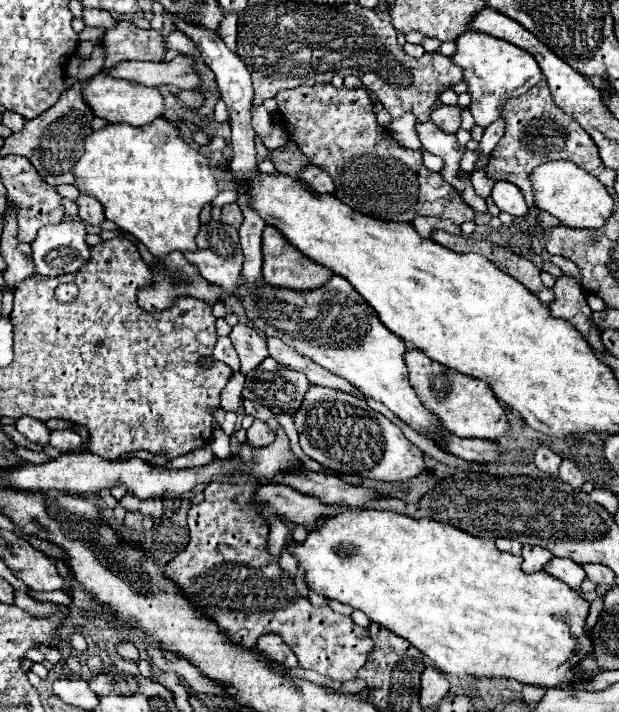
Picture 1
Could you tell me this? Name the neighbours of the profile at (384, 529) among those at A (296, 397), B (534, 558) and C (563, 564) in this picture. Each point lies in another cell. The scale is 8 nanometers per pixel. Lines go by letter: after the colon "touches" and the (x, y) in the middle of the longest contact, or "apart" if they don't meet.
A: apart
B: touches (525, 571)
C: touches (559, 579)

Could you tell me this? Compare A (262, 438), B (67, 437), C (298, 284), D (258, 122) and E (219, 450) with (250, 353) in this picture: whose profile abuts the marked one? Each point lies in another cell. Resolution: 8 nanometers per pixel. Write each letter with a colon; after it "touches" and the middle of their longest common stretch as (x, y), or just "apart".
A: apart
B: apart
C: apart
D: apart
E: apart

